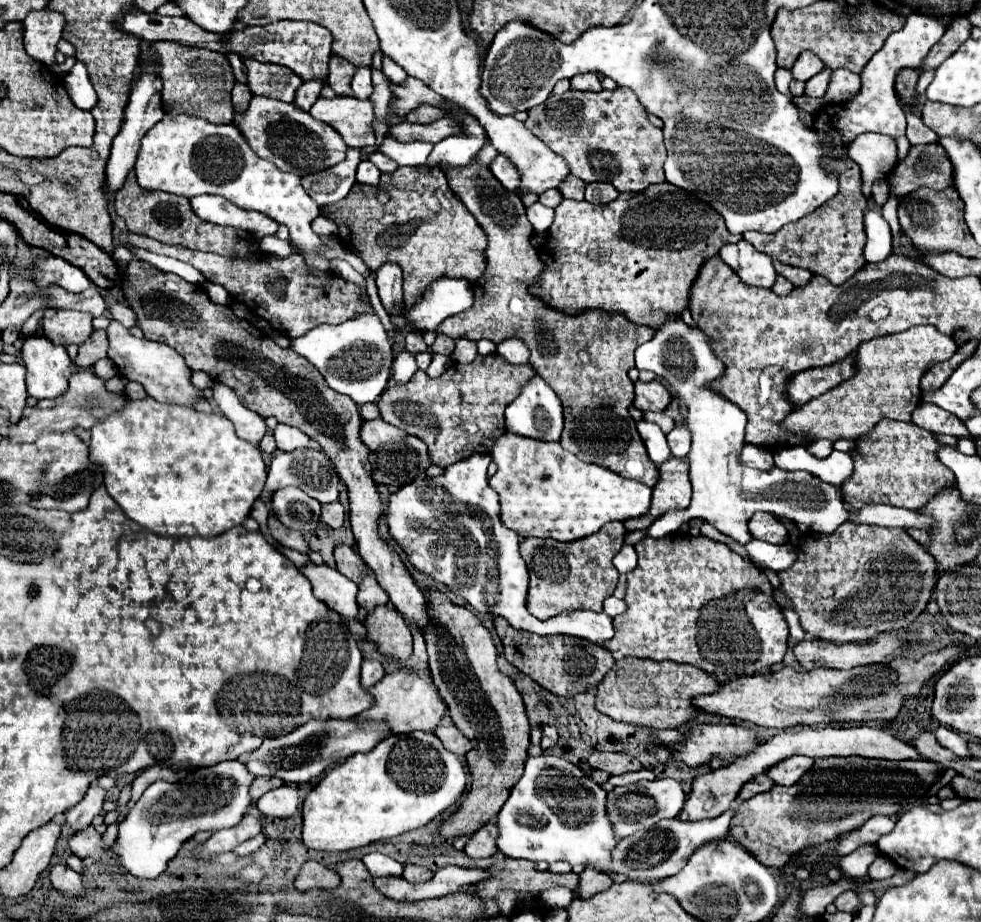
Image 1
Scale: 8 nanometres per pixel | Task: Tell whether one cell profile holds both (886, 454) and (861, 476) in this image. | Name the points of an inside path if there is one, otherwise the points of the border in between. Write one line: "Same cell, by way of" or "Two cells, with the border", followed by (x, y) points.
Same cell, by way of (879, 469)

